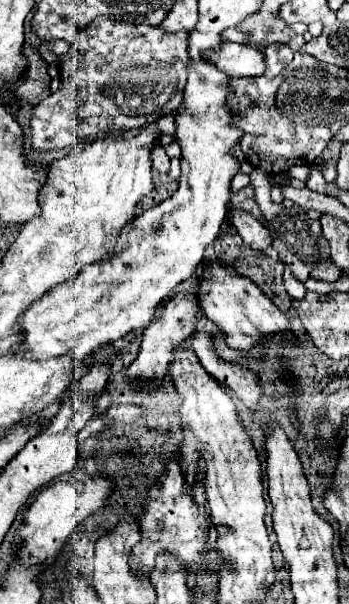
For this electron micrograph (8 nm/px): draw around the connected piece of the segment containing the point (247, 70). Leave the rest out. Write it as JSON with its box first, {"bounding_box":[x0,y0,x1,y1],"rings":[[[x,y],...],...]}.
{"bounding_box":[212,43,266,77],"rings":[[[226,43],[220,55],[212,55],[216,59],[216,67],[228,71],[232,77],[260,77],[266,71],[264,53],[256,51],[248,45]]]}

